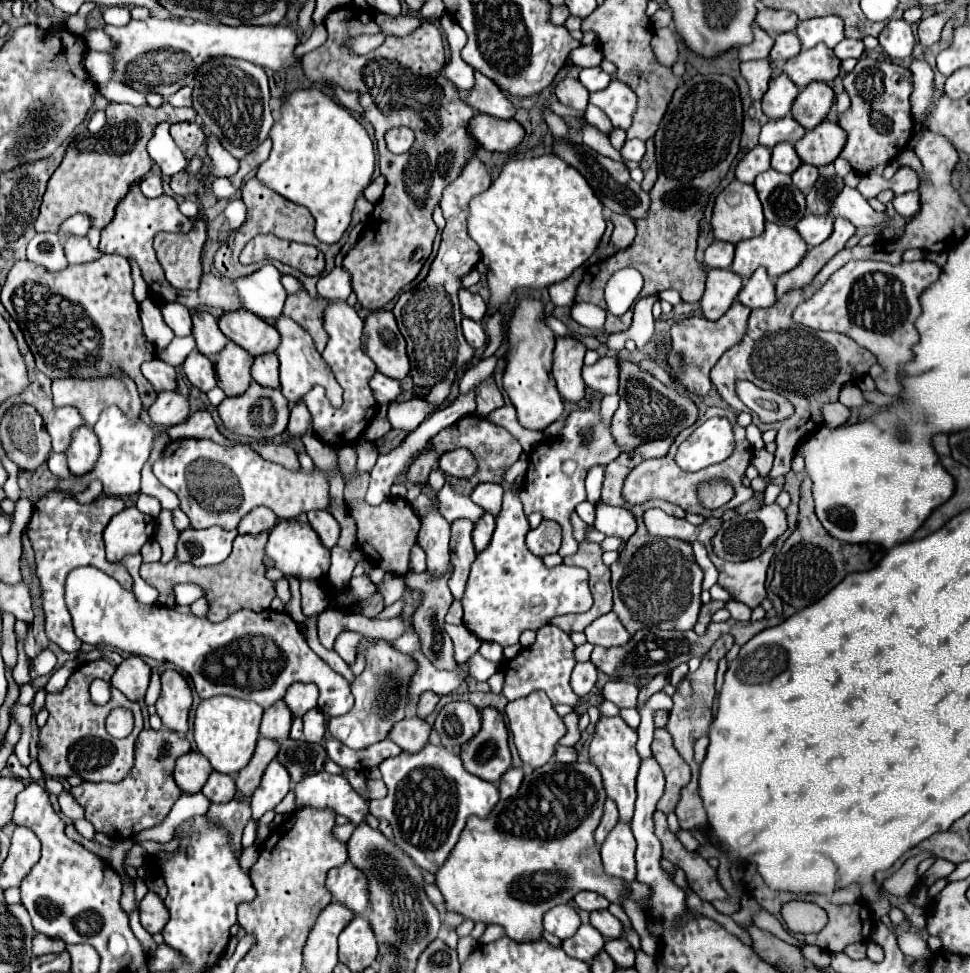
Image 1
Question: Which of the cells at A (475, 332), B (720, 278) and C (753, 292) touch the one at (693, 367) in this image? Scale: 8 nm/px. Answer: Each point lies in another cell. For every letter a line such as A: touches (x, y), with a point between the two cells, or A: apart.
A: apart
B: touches (720, 316)
C: touches (743, 304)

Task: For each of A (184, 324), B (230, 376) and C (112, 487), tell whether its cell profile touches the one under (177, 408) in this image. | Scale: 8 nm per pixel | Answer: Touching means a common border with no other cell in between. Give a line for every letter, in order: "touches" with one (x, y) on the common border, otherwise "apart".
A: apart
B: apart
C: touches (157, 425)

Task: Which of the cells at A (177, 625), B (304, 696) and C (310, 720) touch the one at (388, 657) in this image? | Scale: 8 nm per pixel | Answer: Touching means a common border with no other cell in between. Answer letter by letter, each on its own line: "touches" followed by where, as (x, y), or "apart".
A: touches (351, 707)
B: apart
C: touches (326, 727)

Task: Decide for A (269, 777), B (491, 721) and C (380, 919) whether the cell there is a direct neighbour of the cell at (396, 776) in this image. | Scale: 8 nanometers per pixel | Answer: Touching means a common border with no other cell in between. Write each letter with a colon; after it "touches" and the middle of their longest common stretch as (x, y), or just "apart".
A: apart
B: touches (470, 772)
C: touches (408, 856)

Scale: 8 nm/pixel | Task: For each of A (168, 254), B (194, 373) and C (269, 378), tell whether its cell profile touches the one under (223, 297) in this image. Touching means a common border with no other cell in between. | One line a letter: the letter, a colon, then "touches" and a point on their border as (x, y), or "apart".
A: touches (200, 281)
B: apart
C: apart

